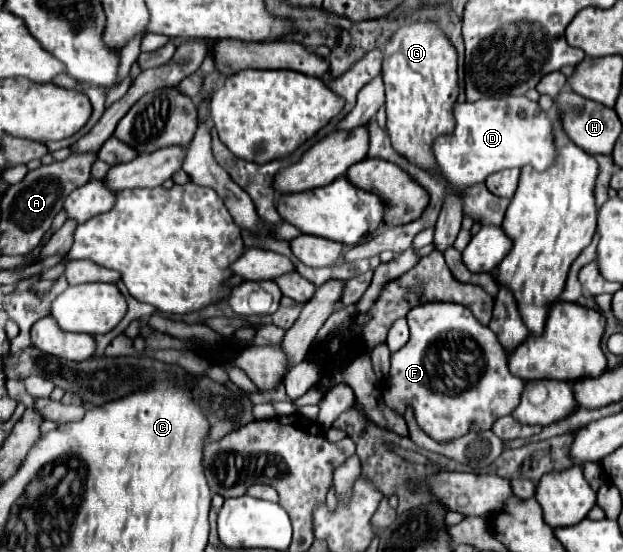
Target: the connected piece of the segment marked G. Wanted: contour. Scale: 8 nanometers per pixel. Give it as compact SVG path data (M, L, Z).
M415 21L407 27L397 29L383 47L383 83L385 83L385 107L387 107L387 133L391 137L393 147L403 153L411 163L437 171L437 163L431 151L431 143L435 137L451 133L455 127L455 119L451 115L451 107L457 101L457 51L441 31L435 21Z

